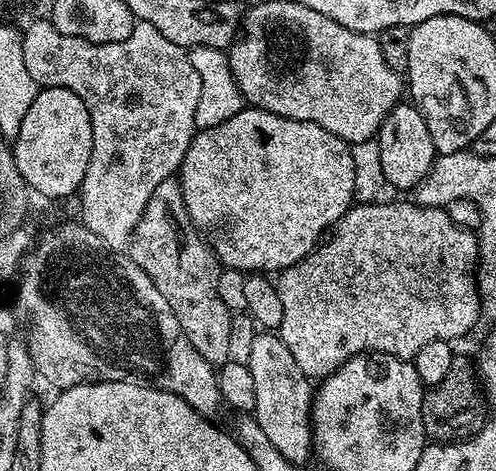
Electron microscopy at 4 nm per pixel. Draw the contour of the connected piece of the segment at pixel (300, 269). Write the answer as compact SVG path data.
M376 200L352 205L351 209L339 217L339 221L335 223L326 241L316 246L297 264L285 268L278 275L277 285L281 296L281 308L285 308L285 316L281 316L281 324L277 333L279 339L285 344L285 348L289 348L289 352L293 352L293 360L297 360L297 368L301 368L301 372L308 379L322 379L324 376L332 374L338 366L342 366L350 358L364 352L392 354L395 358L413 360L417 356L417 352L421 352L424 344L429 344L433 340L445 340L446 342L456 340L455 338L461 337L462 334L469 333L474 328L475 321L480 321L479 291L476 279L473 277L473 267L476 265L479 252L476 231L466 230L453 224L453 220L449 220L446 209L441 206L420 206L414 200L408 200L408 202L383 201Z

